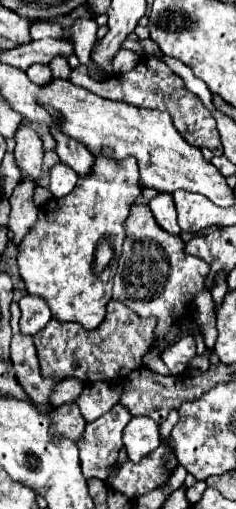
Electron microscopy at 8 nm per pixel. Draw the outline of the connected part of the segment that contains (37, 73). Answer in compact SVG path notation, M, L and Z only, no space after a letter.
M31 64L29 70L27 70L27 76L29 76L29 80L31 80L33 84L35 84L35 82L37 82L37 84L49 84L49 80L53 78L47 64Z

